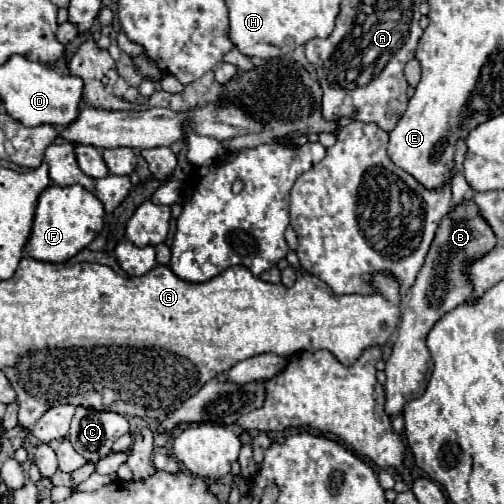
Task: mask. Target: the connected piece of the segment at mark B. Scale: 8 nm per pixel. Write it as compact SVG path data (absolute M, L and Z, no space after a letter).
M467 198L463 204L455 206L449 214L443 216L439 230L435 234L435 240L425 258L425 264L419 270L413 286L409 288L409 292L403 300L399 332L393 342L391 356L385 362L385 374L387 374L385 412L389 414L389 418L399 416L401 408L409 400L413 400L425 392L427 372L431 368L431 356L429 356L429 348L425 344L425 336L429 334L429 328L433 328L433 324L441 316L445 316L447 312L451 312L453 308L457 308L459 304L463 304L469 298L471 284L469 284L469 278L463 274L465 266L473 258L479 258L485 252L493 250L495 244L497 244L497 238L495 238L493 230L479 216L479 210L471 198Z

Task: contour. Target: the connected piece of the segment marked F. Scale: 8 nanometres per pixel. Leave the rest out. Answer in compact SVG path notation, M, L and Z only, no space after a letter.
M51 184L49 188L45 188L37 200L37 208L35 208L35 216L33 216L33 228L31 228L31 236L25 244L25 252L41 262L65 262L69 258L73 258L77 252L81 252L103 228L103 204L95 198L93 192L87 192L83 186L57 186Z

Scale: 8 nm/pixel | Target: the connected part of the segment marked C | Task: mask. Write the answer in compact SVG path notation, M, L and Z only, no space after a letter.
M77 406L77 412L71 420L69 442L87 462L97 462L111 454L113 442L127 432L129 422L125 416Z

